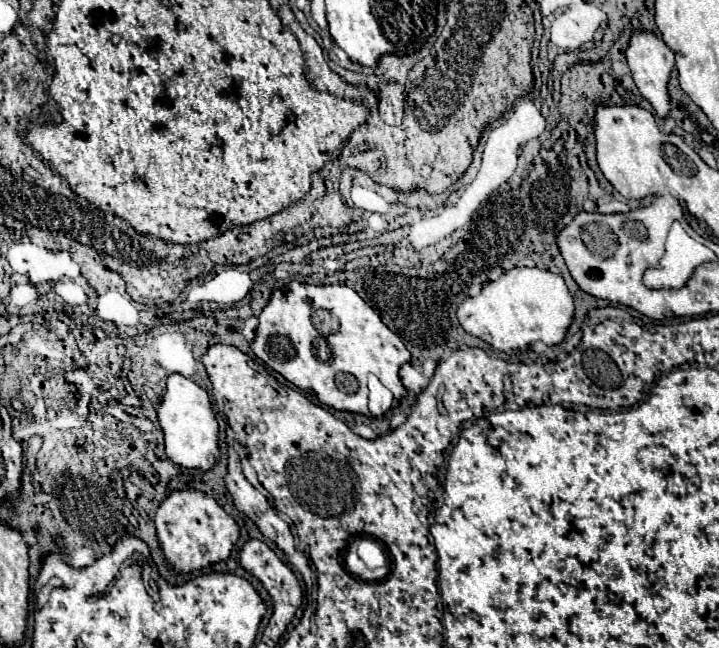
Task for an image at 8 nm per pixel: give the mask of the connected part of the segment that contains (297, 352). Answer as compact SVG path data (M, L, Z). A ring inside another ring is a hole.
M291 280L283 288L275 288L271 292L271 298L267 306L259 314L259 326L255 330L255 340L251 342L251 350L255 352L257 358L261 358L269 368L279 372L283 378L287 378L291 384L305 392L315 392L317 400L325 406L331 406L335 410L347 410L347 412L357 412L370 416L368 408L368 376L375 374L385 388L393 392L395 404L405 396L405 388L399 380L399 366L411 360L409 350L401 342L397 334L393 334L379 318L379 314L361 300L361 296L345 286L345 284L307 284L299 280ZM317 308L329 310L333 316L339 318L341 326L339 332L331 336L321 336L313 324L311 324L311 312Z

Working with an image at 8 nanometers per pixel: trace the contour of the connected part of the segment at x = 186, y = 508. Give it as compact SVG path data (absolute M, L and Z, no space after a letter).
M173 490L159 506L155 516L157 534L161 540L161 548L169 564L175 568L175 572L191 572L201 570L207 564L225 560L237 538L239 538L239 524L231 514L227 514L215 498L201 490Z

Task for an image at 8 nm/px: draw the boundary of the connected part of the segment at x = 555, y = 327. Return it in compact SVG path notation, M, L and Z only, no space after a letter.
M511 268L501 278L487 282L481 292L457 308L457 320L465 332L491 344L495 350L513 354L533 342L555 346L565 338L573 318L573 298L559 274L541 268Z

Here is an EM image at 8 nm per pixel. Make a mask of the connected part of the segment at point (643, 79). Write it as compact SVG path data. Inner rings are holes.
M633 30L629 46L625 50L625 56L627 56L629 70L633 74L633 80L635 80L637 88L639 88L641 96L651 102L657 116L667 118L669 108L671 108L669 106L669 94L667 94L667 80L669 80L669 74L671 74L671 70L675 66L675 52L657 34L649 32L649 30Z

